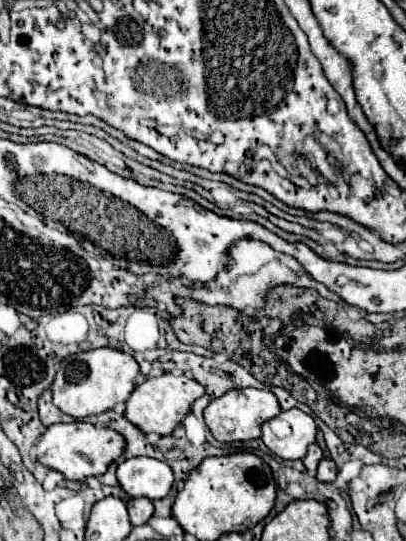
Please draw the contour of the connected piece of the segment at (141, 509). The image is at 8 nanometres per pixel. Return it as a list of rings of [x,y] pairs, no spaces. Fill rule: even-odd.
[[[146,497],[130,499],[128,501],[128,515],[132,525],[144,525],[154,515],[154,503]]]

